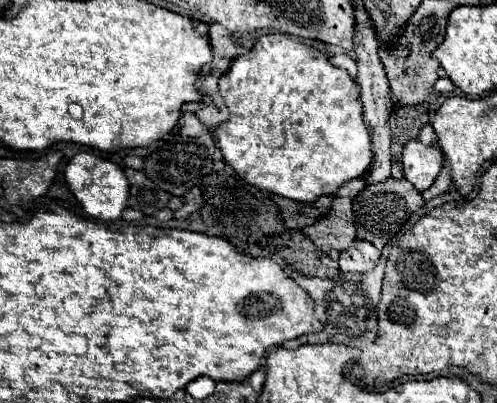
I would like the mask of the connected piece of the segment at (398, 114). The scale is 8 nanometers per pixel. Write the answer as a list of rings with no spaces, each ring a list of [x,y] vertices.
[[[420,103],[416,107],[394,107],[390,115],[392,163],[400,163],[404,143],[410,139],[418,139],[418,133],[428,123],[428,119],[428,103]]]

